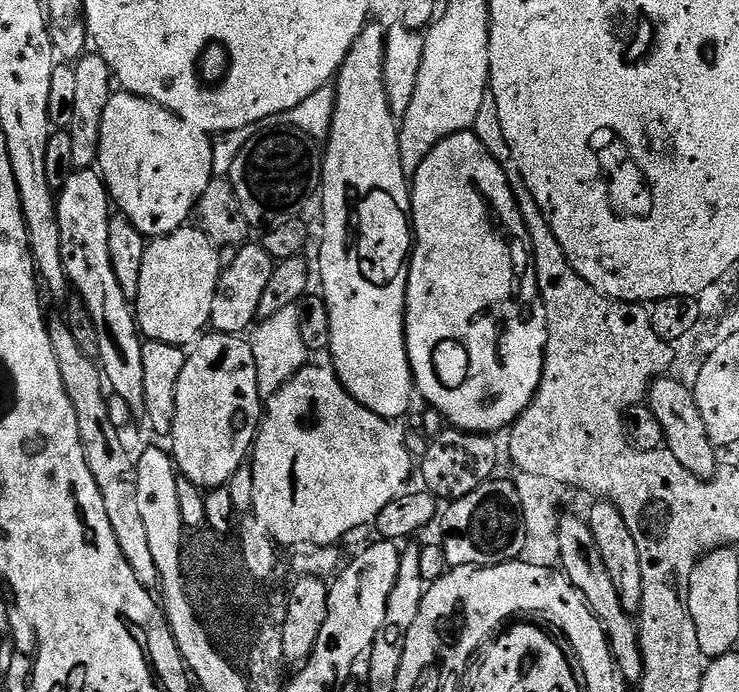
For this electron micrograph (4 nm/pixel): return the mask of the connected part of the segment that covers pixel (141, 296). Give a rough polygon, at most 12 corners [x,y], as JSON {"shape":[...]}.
{"shape":[[153,239],[134,301],[144,340],[192,346],[212,323],[218,248]]}

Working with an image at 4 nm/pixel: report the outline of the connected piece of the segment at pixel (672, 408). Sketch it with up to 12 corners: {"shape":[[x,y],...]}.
{"shape":[[657,378],[646,403],[662,422],[667,451],[701,478],[718,452],[693,389]]}

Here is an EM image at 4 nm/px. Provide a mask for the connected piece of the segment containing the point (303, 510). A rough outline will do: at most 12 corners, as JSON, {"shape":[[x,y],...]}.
{"shape":[[332,367],[267,397],[252,512],[336,546],[405,491],[393,421]]}

